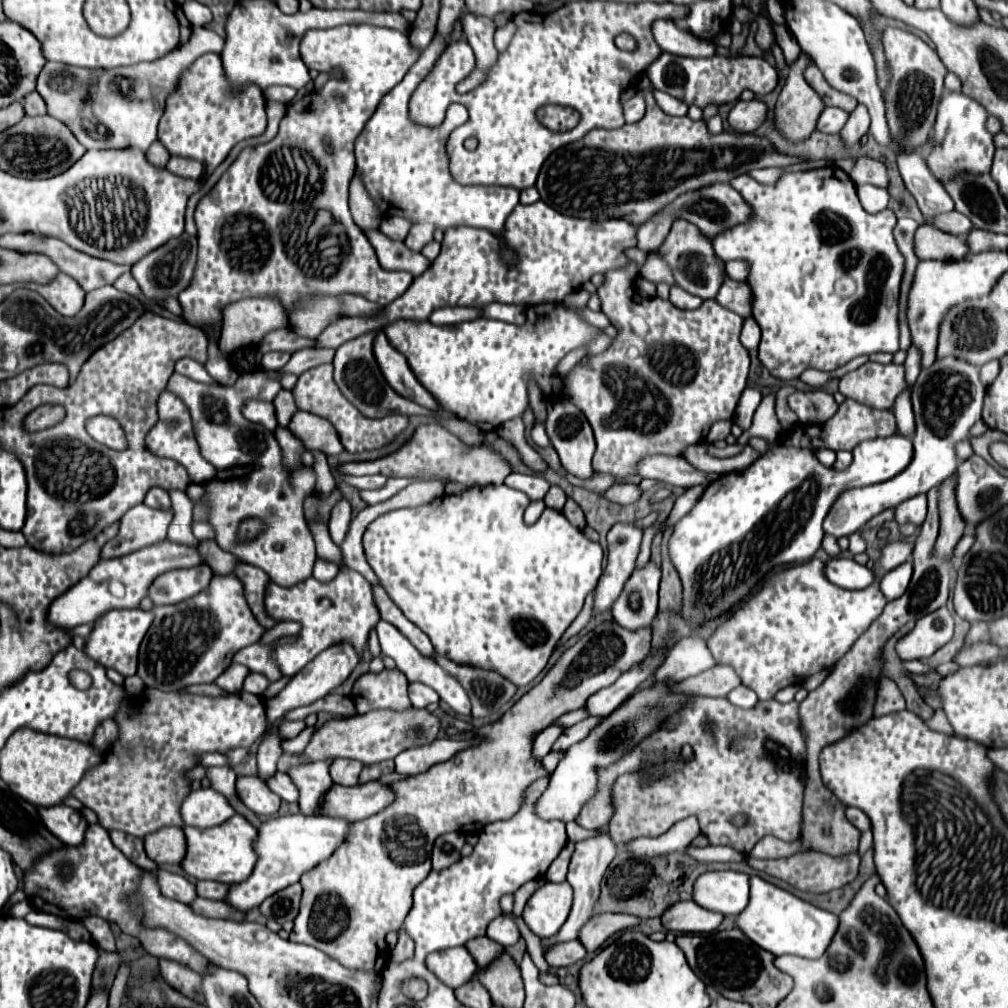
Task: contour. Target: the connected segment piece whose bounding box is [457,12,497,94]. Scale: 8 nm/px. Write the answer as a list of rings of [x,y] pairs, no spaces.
[[[465,12],[461,16],[461,24],[463,24],[467,42],[473,48],[477,58],[477,70],[469,78],[457,84],[457,92],[465,94],[475,86],[479,86],[479,82],[483,82],[483,78],[487,76],[487,68],[497,60],[497,50],[493,46],[493,34],[497,26],[493,16],[479,16],[473,12]]]

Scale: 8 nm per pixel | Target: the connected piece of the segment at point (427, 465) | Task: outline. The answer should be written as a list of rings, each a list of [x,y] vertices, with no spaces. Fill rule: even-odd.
[[[430,423],[417,428],[413,438],[395,454],[387,458],[379,458],[373,462],[351,462],[341,466],[341,470],[349,476],[367,476],[367,474],[383,474],[387,478],[399,476],[437,476],[439,480],[455,480],[465,486],[485,486],[485,484],[503,484],[511,466],[503,460],[500,452],[467,452],[461,454],[461,446],[451,446],[451,434],[437,423]]]

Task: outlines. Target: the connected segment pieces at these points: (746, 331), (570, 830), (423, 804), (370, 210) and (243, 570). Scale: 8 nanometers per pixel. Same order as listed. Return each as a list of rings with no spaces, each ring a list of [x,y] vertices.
[[[747,318],[743,322],[743,332],[741,332],[741,344],[751,350],[751,348],[757,348],[759,346],[759,340],[761,340],[761,330],[755,322],[755,318]]]
[[[575,821],[566,824],[566,832],[567,832],[568,839],[574,843],[577,843],[587,838],[595,837],[600,833],[603,833],[602,830],[589,831],[583,829]]]
[[[603,622],[595,630],[587,632],[575,646],[567,648],[559,662],[545,674],[545,678],[531,688],[505,716],[503,720],[483,726],[477,734],[487,736],[487,740],[475,748],[467,748],[457,752],[451,760],[439,762],[431,766],[427,772],[407,778],[403,782],[393,782],[395,790],[399,790],[399,798],[395,806],[381,810],[379,814],[353,822],[351,842],[347,846],[339,846],[335,856],[327,858],[323,866],[303,874],[303,898],[301,912],[295,918],[295,928],[289,934],[291,942],[301,942],[319,948],[327,956],[343,962],[343,966],[355,966],[365,970],[381,970],[387,964],[389,948],[385,942],[385,934],[389,930],[399,930],[403,918],[411,910],[411,894],[419,882],[427,878],[431,872],[431,846],[437,836],[445,832],[469,832],[479,834],[487,824],[497,820],[507,820],[515,810],[519,810],[519,794],[523,794],[523,786],[539,778],[539,774],[547,774],[539,760],[531,758],[531,734],[533,730],[543,730],[555,718],[565,712],[583,708],[583,702],[597,690],[613,684],[623,672],[631,670],[631,666],[641,664],[651,652],[651,628],[647,630],[623,630],[615,622]]]
[[[359,178],[351,180],[349,208],[351,208],[355,224],[361,226],[361,230],[379,228],[381,218],[379,214],[375,214],[375,204],[371,202],[371,198],[367,198],[367,190],[363,190],[363,184],[359,182]]]
[[[237,562],[233,574],[239,576],[239,580],[243,584],[245,600],[247,600],[255,620],[265,630],[273,628],[275,622],[271,622],[271,618],[267,618],[267,614],[263,614],[263,590],[267,588],[267,582],[271,582],[269,576],[263,570],[259,570],[257,566],[251,566],[251,564],[245,564],[245,562]]]

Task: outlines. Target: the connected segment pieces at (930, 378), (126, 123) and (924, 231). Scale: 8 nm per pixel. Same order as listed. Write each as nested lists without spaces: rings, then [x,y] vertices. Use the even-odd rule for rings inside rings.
[[[955,356],[937,358],[929,368],[923,368],[917,382],[911,388],[911,402],[915,412],[917,430],[913,436],[913,460],[911,464],[897,476],[893,476],[887,482],[847,490],[839,502],[831,508],[831,514],[827,514],[823,522],[825,534],[835,536],[837,540],[843,536],[849,536],[851,532],[861,530],[873,516],[881,514],[887,508],[899,506],[903,500],[913,498],[915,494],[925,494],[933,486],[939,486],[943,480],[947,480],[957,470],[957,452],[955,446],[961,440],[967,440],[971,434],[971,426],[981,420],[981,408],[983,408],[983,396],[985,386],[979,378],[979,368],[959,360]]]
[[[181,46],[179,50],[167,54],[167,58],[161,58],[153,64],[141,62],[119,70],[87,70],[59,62],[47,62],[39,74],[37,92],[45,98],[49,114],[61,120],[85,148],[137,148],[147,152],[147,148],[157,140],[157,124],[165,112],[167,96],[177,92],[181,74],[191,66],[191,56],[187,52],[189,50]],[[93,118],[101,126],[93,126]],[[99,128],[105,128],[109,134],[101,134]]]
[[[923,224],[915,232],[915,252],[921,260],[961,260],[969,254],[969,246],[965,238]]]

